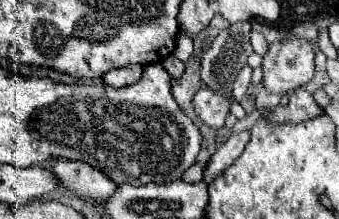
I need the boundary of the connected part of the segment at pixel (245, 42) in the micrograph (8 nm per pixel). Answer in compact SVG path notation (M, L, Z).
M236 22L222 30L202 56L200 80L216 94L232 96L232 84L238 72L246 66L246 58L252 54L250 24Z

